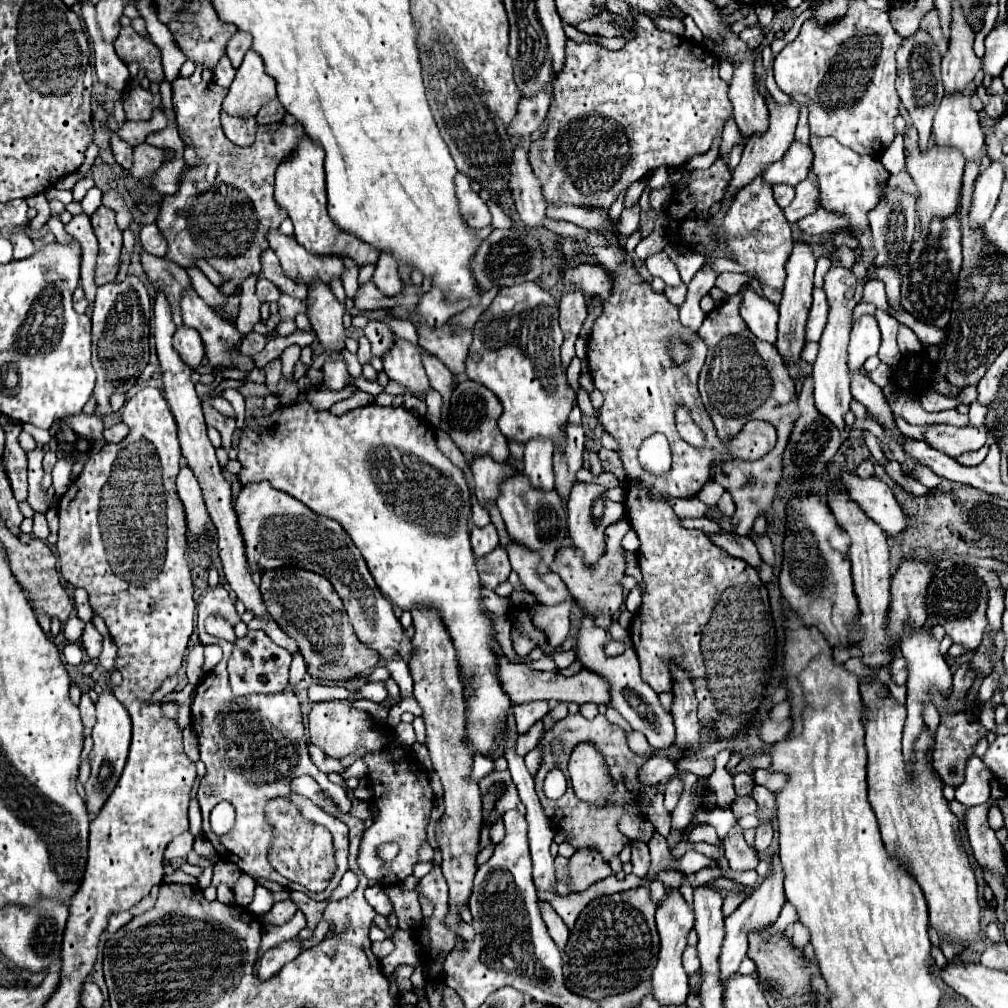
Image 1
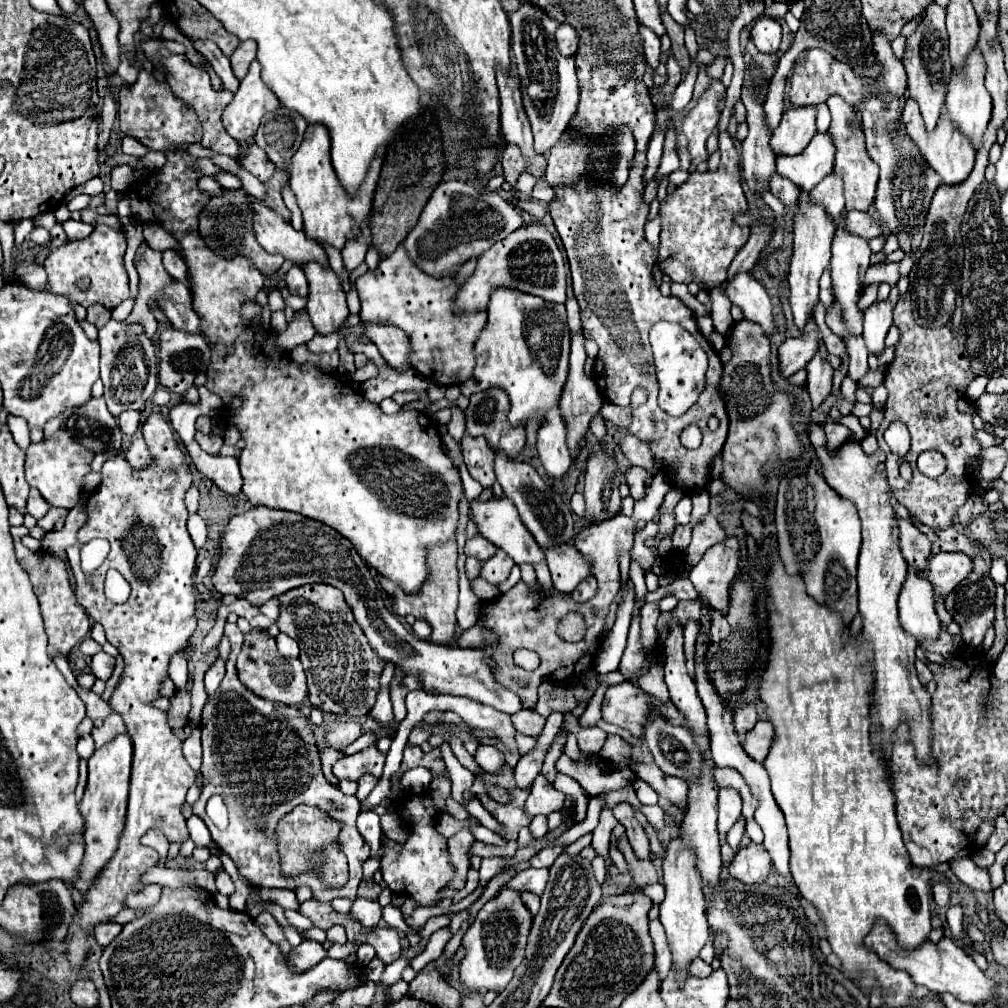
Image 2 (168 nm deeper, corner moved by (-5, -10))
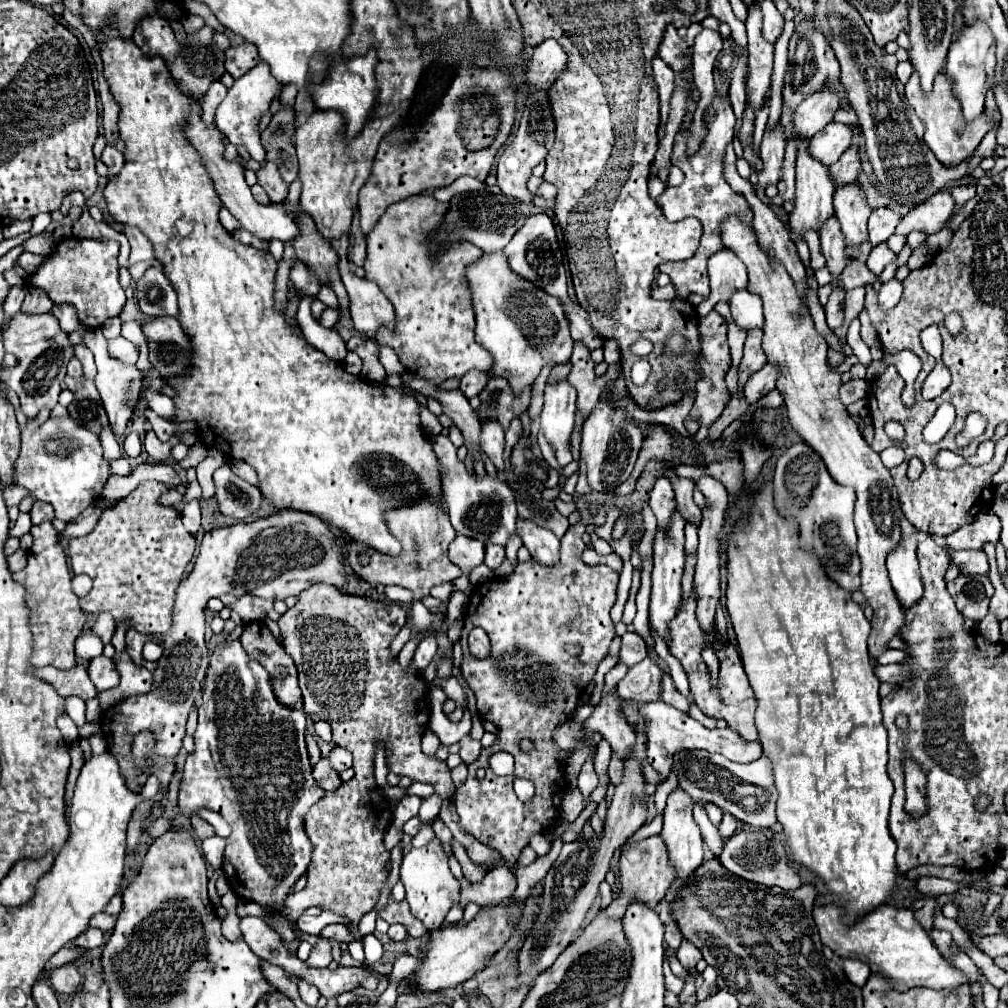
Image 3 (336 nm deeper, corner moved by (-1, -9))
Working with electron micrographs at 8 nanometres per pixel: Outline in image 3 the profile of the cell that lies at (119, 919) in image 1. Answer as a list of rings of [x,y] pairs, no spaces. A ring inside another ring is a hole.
[[[89,927],[85,933],[81,933],[81,935],[75,939],[75,943],[77,943],[79,947],[85,947],[85,949],[95,949],[95,947],[103,945],[103,941],[105,941],[105,935],[103,935],[103,931],[97,929],[97,927]]]

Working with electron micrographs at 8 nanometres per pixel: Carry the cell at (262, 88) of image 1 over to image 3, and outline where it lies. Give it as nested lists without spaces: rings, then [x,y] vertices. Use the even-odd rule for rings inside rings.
[[[259,61],[251,71],[247,71],[241,79],[237,79],[233,83],[233,87],[227,93],[227,97],[217,107],[217,115],[215,115],[217,129],[229,139],[229,143],[243,145],[251,153],[251,157],[255,161],[263,161],[265,159],[265,149],[261,147],[261,141],[259,141],[257,123],[259,123],[261,115],[269,109],[269,105],[271,105],[273,97],[279,93],[279,89],[281,89],[281,85],[271,77],[267,63]]]

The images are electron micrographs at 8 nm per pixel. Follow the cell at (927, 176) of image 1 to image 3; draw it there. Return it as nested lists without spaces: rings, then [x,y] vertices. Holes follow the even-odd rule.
[[[913,75],[909,83],[905,85],[905,97],[909,105],[915,109],[919,119],[925,123],[925,143],[935,153],[939,163],[943,167],[957,167],[963,163],[981,143],[983,135],[987,133],[987,123],[983,123],[983,117],[979,117],[975,123],[963,123],[963,115],[959,111],[959,103],[955,103],[955,97],[951,95],[951,83],[947,83],[947,75],[937,75],[931,95],[923,95],[919,87],[919,75]]]

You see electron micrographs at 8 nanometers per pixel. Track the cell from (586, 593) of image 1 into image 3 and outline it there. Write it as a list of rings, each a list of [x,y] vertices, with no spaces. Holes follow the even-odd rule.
[[[525,519],[517,521],[517,535],[523,545],[529,549],[531,557],[541,565],[557,565],[559,563],[559,539],[551,535],[551,531],[543,531],[543,527],[535,527],[535,523],[527,523]]]

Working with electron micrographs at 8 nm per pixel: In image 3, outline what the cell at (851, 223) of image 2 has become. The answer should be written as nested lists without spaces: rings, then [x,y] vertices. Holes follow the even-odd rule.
[[[887,207],[873,209],[869,215],[869,241],[871,245],[879,245],[887,241],[889,235],[893,235],[895,225],[901,221],[901,215],[893,213]]]

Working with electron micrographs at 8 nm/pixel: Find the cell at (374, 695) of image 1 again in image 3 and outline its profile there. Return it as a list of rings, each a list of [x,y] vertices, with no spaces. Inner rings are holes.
[[[449,677],[449,679],[441,681],[441,687],[443,687],[445,695],[447,695],[451,701],[455,701],[455,703],[457,703],[457,707],[461,707],[461,709],[465,707],[465,691],[463,691],[463,687],[459,685],[459,681],[457,681],[457,679]]]

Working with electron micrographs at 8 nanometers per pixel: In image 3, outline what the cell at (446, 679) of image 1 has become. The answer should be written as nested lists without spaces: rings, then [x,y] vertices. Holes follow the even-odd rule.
[[[423,499],[423,501],[419,501],[419,503],[411,505],[411,507],[393,509],[391,513],[387,513],[387,523],[389,523],[391,533],[403,545],[403,555],[399,555],[399,559],[379,555],[377,551],[371,551],[365,545],[359,545],[359,543],[347,539],[347,543],[349,543],[349,547],[347,547],[347,563],[371,587],[377,587],[379,583],[383,583],[383,585],[399,585],[399,587],[409,589],[413,593],[415,601],[423,601],[423,597],[427,597],[435,585],[453,581],[453,579],[457,579],[461,575],[461,569],[455,563],[451,563],[449,557],[447,557],[447,547],[455,539],[457,533],[455,533],[453,525],[449,523],[447,513],[439,511],[433,505],[431,499]],[[361,553],[369,555],[367,565],[359,563]]]

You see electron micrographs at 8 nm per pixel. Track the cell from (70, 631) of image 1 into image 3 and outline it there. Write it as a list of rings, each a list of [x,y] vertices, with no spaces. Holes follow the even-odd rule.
[[[85,631],[75,641],[75,655],[83,661],[91,661],[103,653],[103,643],[93,631]]]

